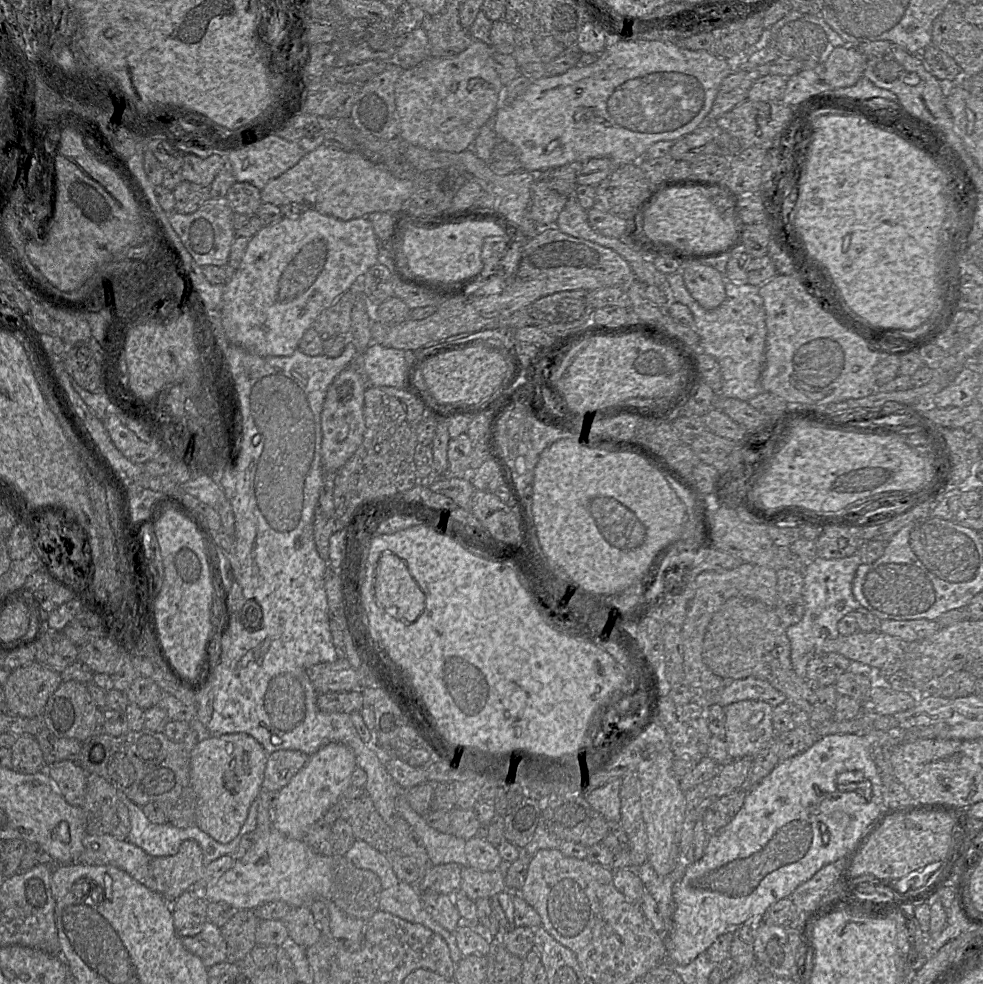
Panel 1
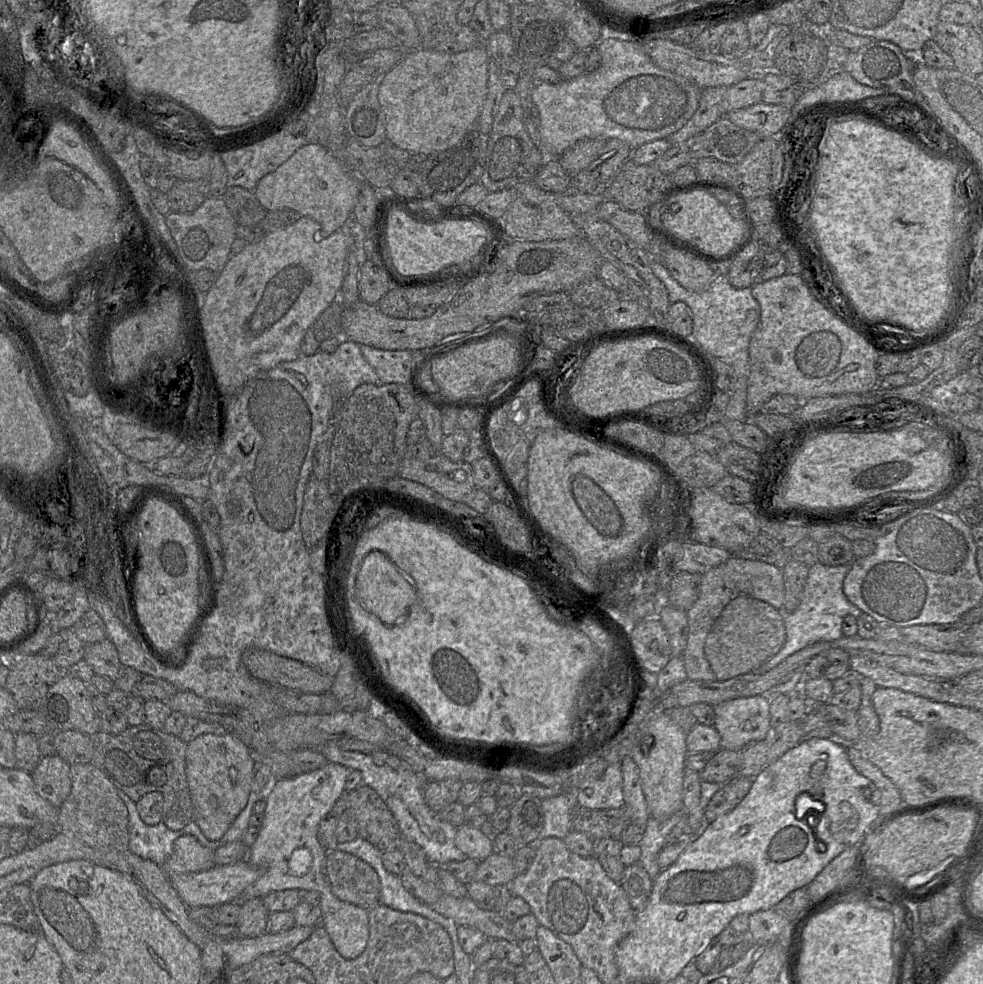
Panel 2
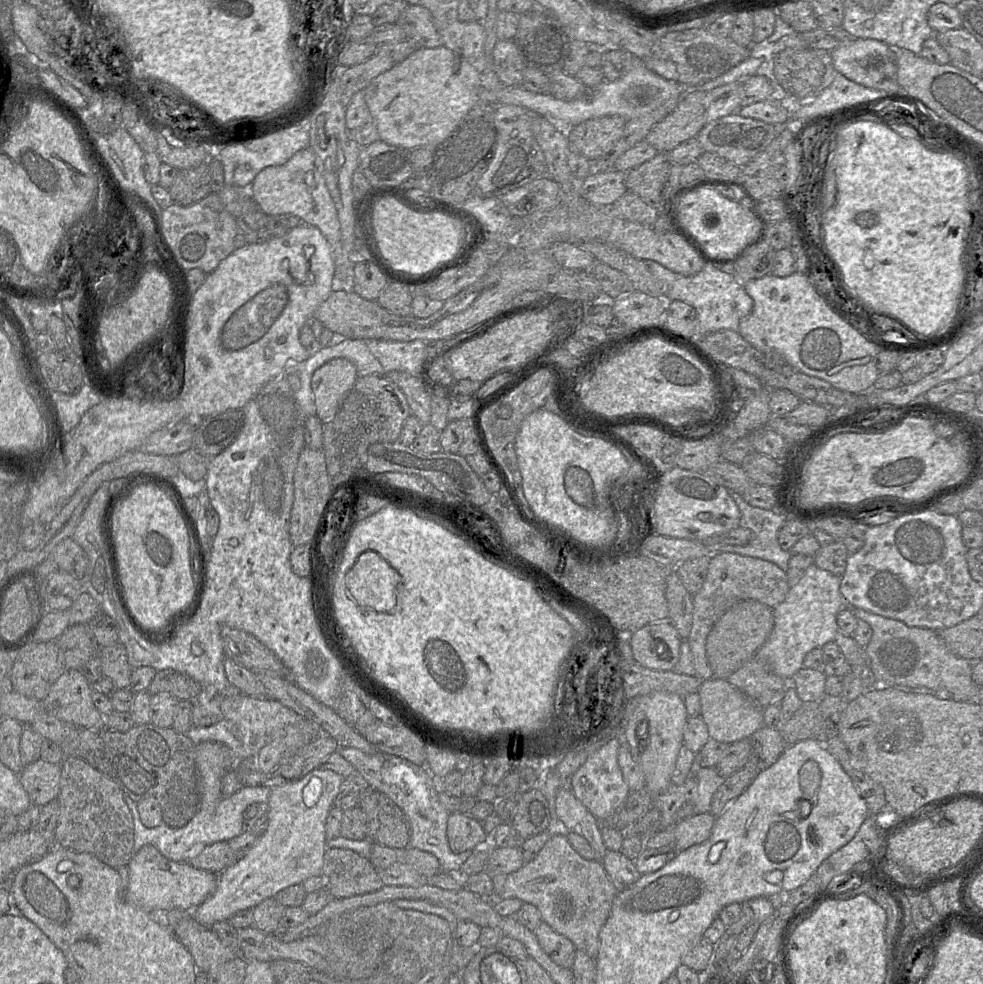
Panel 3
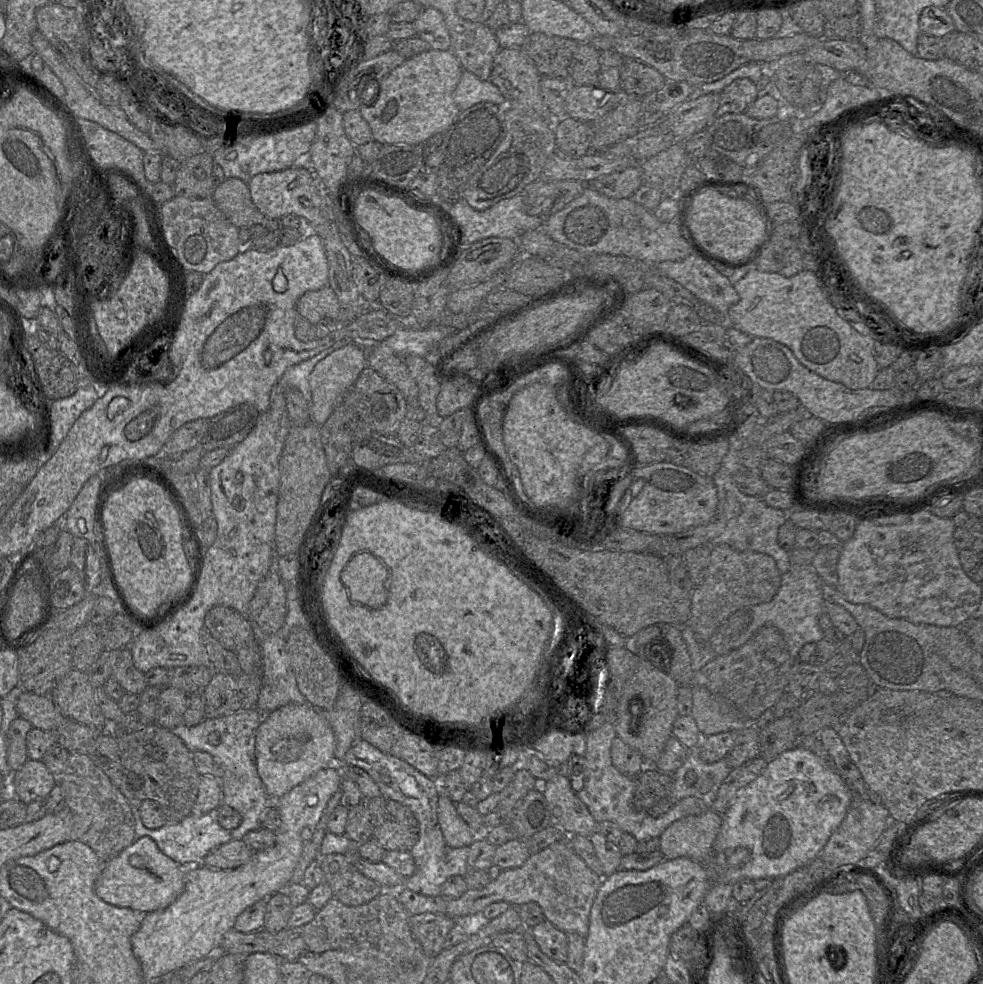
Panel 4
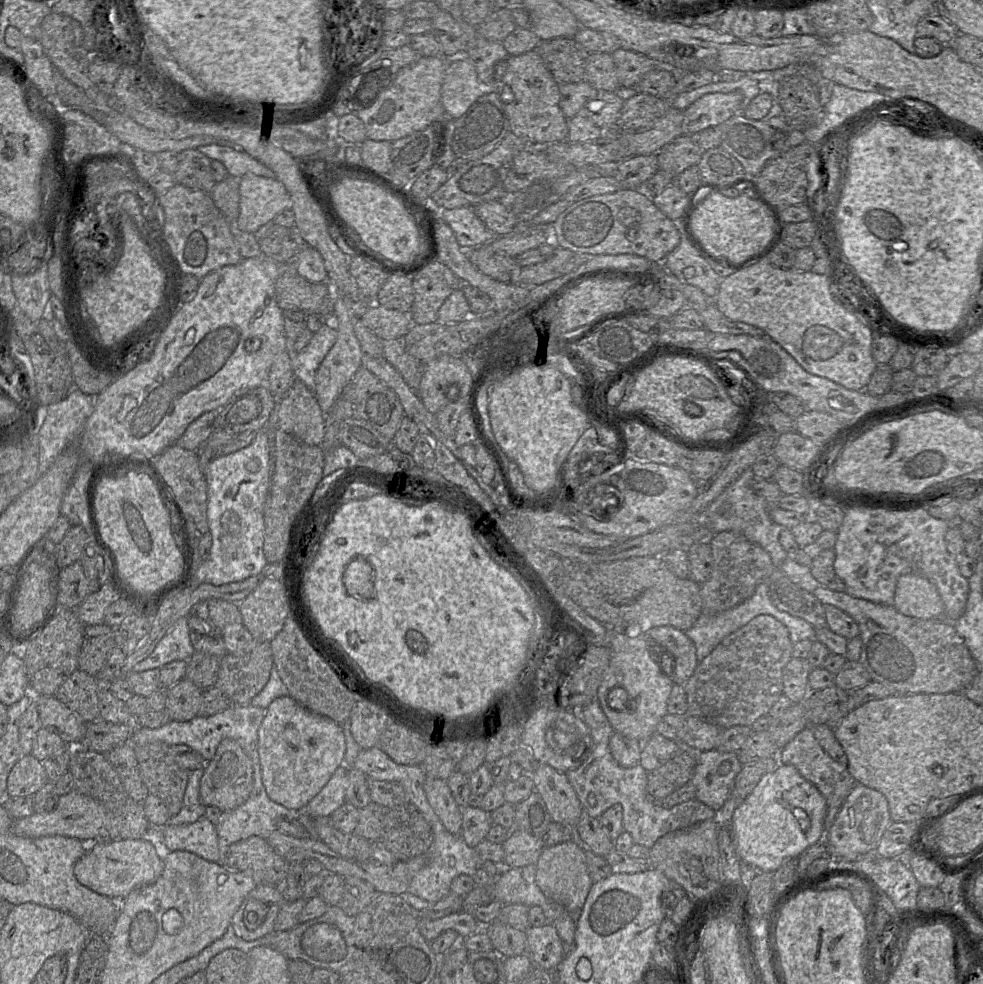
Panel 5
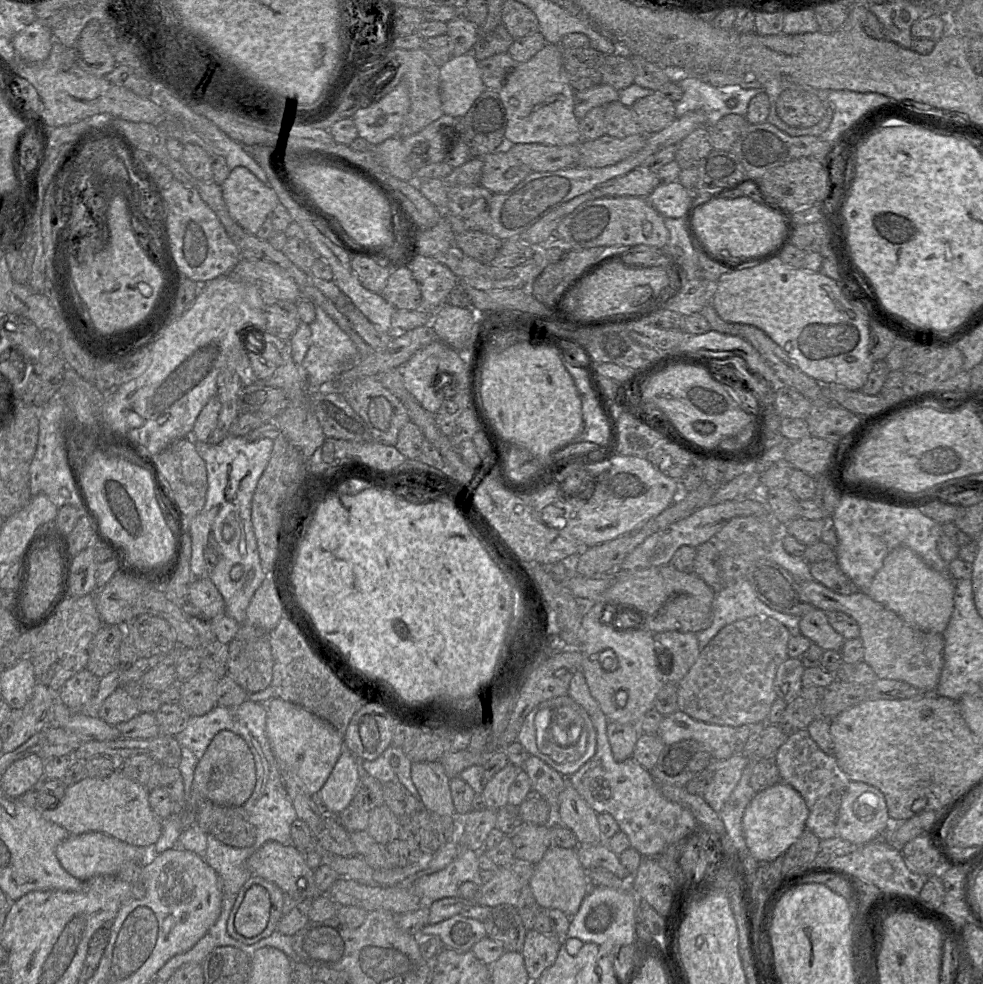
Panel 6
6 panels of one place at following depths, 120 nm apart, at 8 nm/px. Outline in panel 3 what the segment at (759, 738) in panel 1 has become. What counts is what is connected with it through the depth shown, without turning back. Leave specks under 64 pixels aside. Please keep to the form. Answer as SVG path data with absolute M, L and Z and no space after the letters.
M726 679L701 681L697 693L701 704L700 717L706 723L710 739L732 744L743 739L750 739L757 730L764 726L763 708L755 704Z

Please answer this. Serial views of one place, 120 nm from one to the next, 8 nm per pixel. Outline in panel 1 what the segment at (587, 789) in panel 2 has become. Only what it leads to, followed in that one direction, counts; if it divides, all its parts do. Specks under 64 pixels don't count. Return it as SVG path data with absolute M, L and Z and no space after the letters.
M617 778L586 794L586 801L589 805L610 823L619 823L620 821L621 783L622 778Z

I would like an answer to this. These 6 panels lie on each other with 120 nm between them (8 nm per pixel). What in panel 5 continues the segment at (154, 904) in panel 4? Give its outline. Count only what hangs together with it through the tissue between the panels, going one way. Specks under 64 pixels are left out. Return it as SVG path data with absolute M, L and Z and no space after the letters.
M154 839L94 841L74 865L77 881L98 894L124 899L131 891L152 884L161 875L164 864L160 848Z

